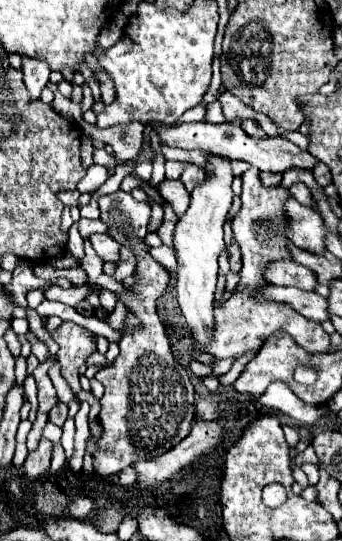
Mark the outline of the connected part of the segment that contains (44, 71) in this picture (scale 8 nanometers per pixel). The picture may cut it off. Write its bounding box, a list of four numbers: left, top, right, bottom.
[22,58,52,98]

